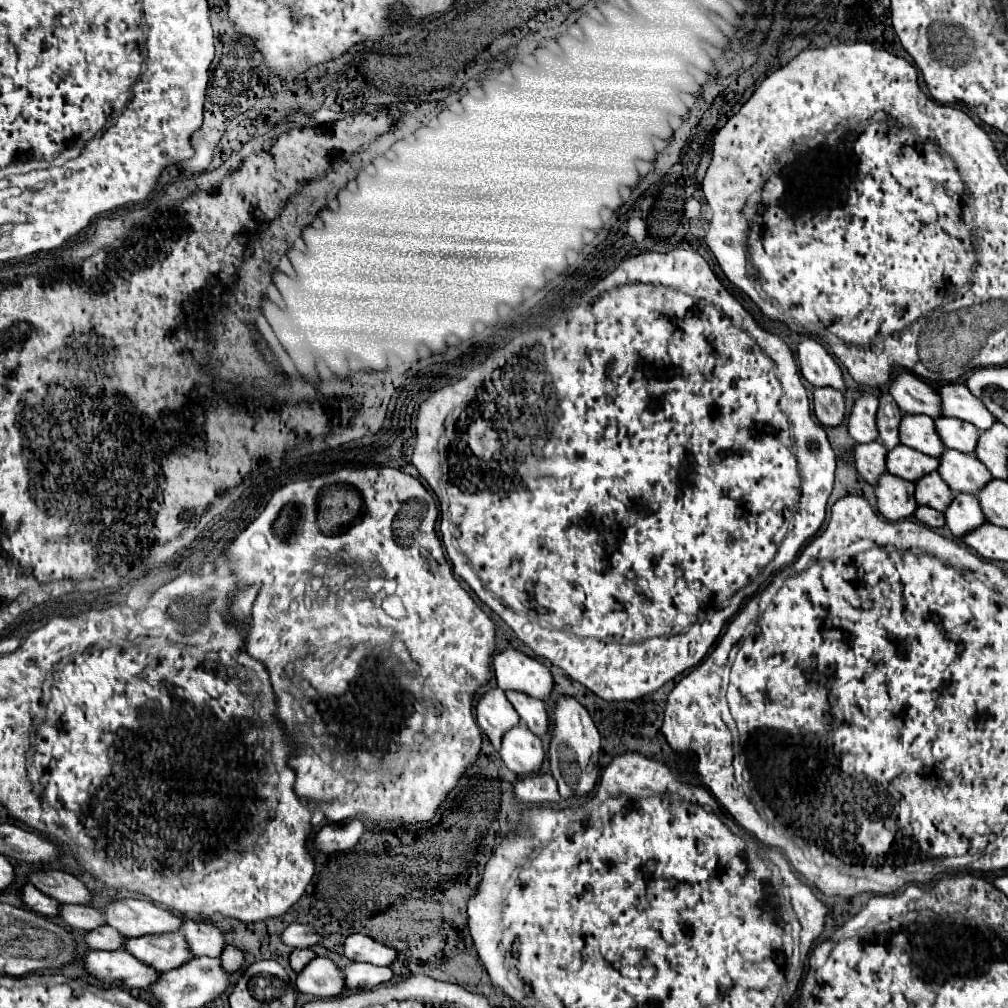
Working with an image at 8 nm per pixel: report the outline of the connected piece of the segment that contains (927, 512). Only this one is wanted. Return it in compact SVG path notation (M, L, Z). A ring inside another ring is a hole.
M924 505L918 507L916 513L914 513L914 517L916 517L920 523L924 523L924 525L928 525L928 527L932 527L932 529L946 525L944 513L940 513L940 511L932 509L932 507L924 507Z

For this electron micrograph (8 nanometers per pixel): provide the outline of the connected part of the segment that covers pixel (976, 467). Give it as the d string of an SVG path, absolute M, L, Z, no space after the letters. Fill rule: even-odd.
M946 449L940 457L938 473L952 491L970 495L976 495L986 483L994 479L976 455L964 455L952 449Z

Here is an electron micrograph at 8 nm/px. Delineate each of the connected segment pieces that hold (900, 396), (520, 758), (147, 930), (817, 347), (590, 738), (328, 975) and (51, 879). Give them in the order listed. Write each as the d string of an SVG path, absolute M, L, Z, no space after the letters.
M900 373L890 385L890 395L906 415L924 413L932 419L942 417L942 399L928 383L912 373Z
M518 725L504 735L500 757L512 773L530 775L540 771L546 753L542 741L526 725Z
M120 899L112 901L106 909L106 921L126 937L176 933L182 927L182 919L172 911L162 909L144 899Z
M802 339L798 345L798 363L804 379L814 387L832 387L846 393L846 385L842 381L842 371L836 365L834 357L814 339Z
M560 697L554 709L554 731L552 731L552 743L548 751L550 759L550 771L552 777L558 783L558 791L562 799L582 799L588 797L598 781L598 775L590 773L590 763L598 759L600 755L600 733L596 725L592 723L588 711L572 697Z
M316 957L310 961L296 979L296 987L304 995L314 997L336 997L346 991L342 969L338 969L330 959Z
M38 871L30 875L28 881L46 895L58 899L62 905L88 905L92 901L92 893L88 891L88 887L80 879L64 871Z

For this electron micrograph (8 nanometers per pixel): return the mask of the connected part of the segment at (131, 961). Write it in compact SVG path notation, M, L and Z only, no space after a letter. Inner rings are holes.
M120 949L120 951L88 951L82 955L82 961L90 975L106 981L106 983L122 983L128 989L140 987L146 989L152 985L158 977L160 971L154 967L142 963L136 959L132 953Z

